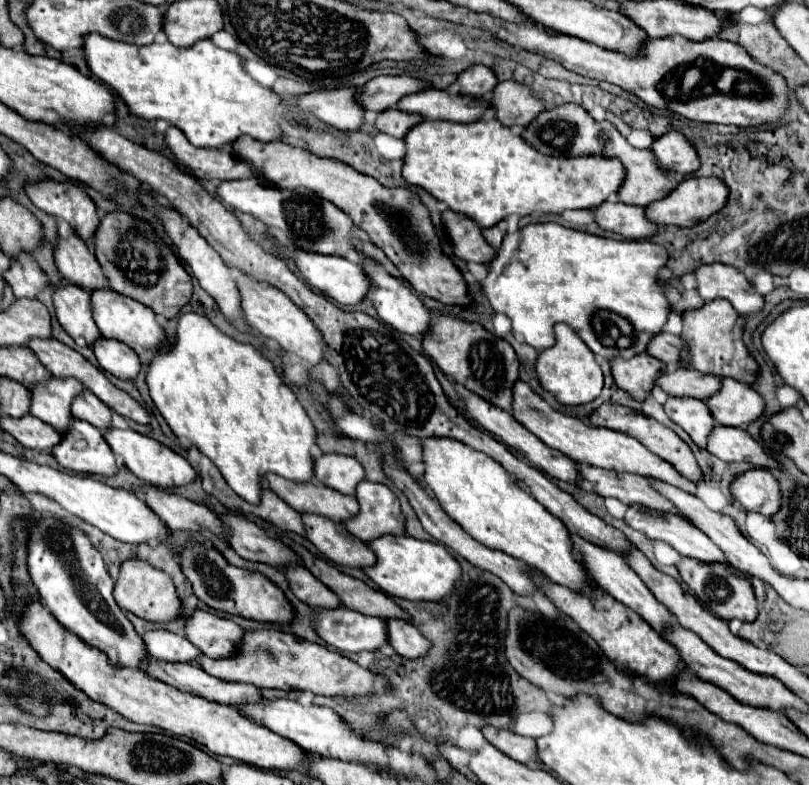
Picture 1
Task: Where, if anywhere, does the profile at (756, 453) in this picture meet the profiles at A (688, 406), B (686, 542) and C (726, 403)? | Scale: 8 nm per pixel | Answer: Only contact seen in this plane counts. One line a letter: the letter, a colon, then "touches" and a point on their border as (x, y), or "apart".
A: touches (708, 435)
B: apart
C: touches (730, 426)

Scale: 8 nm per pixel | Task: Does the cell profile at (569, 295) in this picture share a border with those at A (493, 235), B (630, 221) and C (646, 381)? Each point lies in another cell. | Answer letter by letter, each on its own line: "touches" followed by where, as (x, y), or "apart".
A: touches (500, 243)
B: touches (636, 239)
C: touches (626, 357)

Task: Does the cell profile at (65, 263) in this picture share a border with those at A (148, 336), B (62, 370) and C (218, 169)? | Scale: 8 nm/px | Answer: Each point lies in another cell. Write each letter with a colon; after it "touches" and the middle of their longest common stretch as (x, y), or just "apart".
A: touches (100, 288)
B: apart
C: apart

